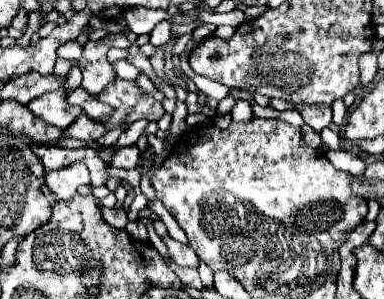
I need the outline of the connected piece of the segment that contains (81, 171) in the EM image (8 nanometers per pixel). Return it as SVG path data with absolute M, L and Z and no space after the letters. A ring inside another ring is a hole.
M76 162L68 168L46 174L46 184L56 194L58 200L70 200L76 194L78 186L90 183L90 174L88 174L88 168L84 162Z

